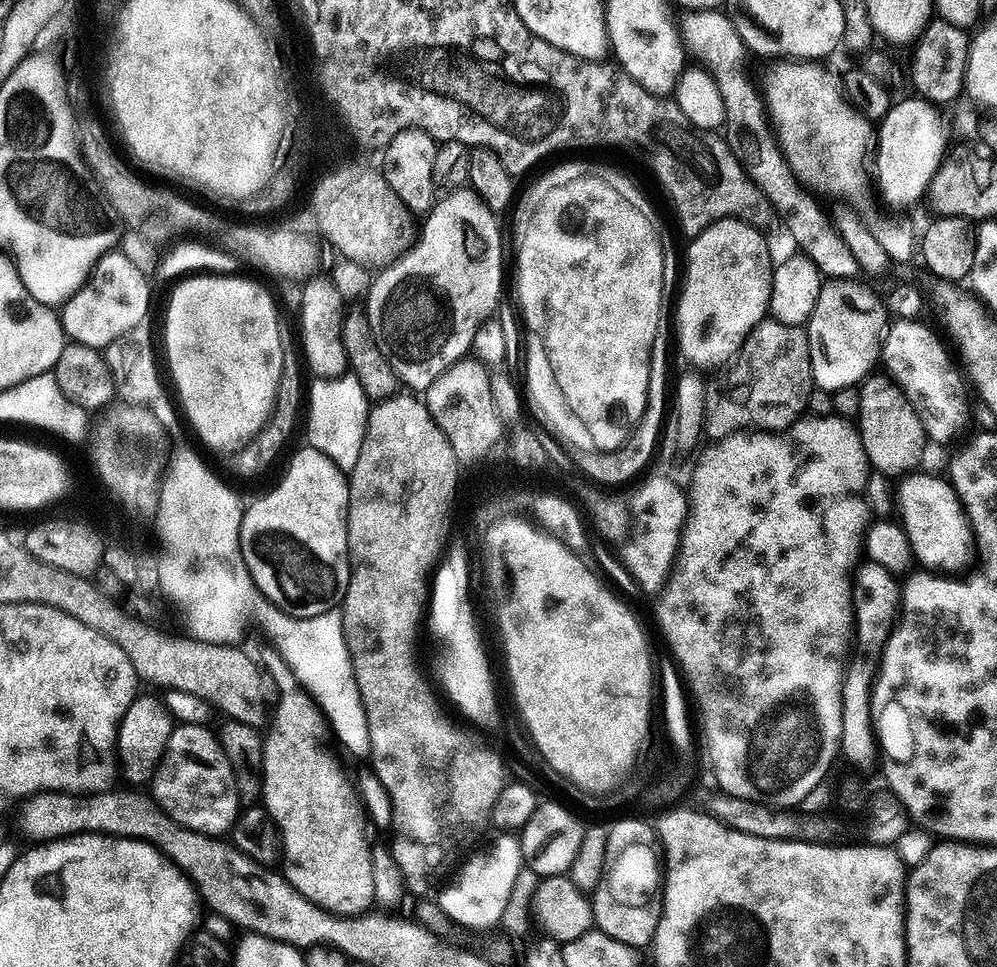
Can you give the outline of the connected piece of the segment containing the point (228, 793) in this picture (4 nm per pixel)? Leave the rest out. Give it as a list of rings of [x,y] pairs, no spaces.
[[[177,723],[173,727],[166,742],[166,750],[158,762],[155,774],[152,775],[150,795],[171,820],[195,832],[205,832],[207,836],[219,837],[227,833],[235,824],[242,808],[240,793],[236,791],[236,779],[220,745],[219,735],[211,727],[203,724]]]

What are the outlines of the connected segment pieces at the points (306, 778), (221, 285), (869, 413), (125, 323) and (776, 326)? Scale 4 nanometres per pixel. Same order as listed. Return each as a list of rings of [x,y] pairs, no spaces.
[[[260,648],[258,652],[258,663],[265,672],[269,672],[274,676],[277,682],[277,700],[270,712],[270,723],[267,725],[268,736],[263,737],[264,741],[264,766],[262,769],[262,807],[268,812],[268,816],[276,824],[276,831],[280,834],[280,843],[282,845],[282,875],[284,879],[290,882],[290,886],[294,886],[294,890],[298,890],[298,894],[302,894],[310,902],[317,904],[319,908],[323,908],[325,912],[330,912],[334,916],[359,916],[369,911],[368,907],[374,904],[374,874],[372,873],[372,849],[373,845],[368,844],[368,832],[364,829],[366,826],[366,813],[362,807],[361,799],[354,787],[350,776],[344,773],[344,768],[340,765],[338,757],[332,753],[332,748],[328,745],[330,741],[330,729],[328,721],[324,719],[324,711],[316,704],[316,700],[309,692],[305,690],[296,681],[296,676],[290,670],[290,666],[286,666],[286,662],[280,656],[272,656],[272,652],[265,652]]]
[[[192,274],[181,279],[175,285],[172,297],[168,300],[168,309],[164,312],[164,352],[168,355],[168,368],[172,371],[172,380],[176,383],[176,392],[180,395],[180,404],[188,415],[194,431],[200,435],[200,440],[208,448],[216,452],[233,454],[244,448],[255,438],[272,416],[272,411],[278,394],[279,379],[286,366],[284,348],[280,345],[280,316],[276,313],[276,304],[272,296],[260,284],[252,280],[243,280],[239,274]]]
[[[887,374],[869,376],[859,385],[859,390],[858,427],[869,465],[875,471],[877,468],[882,475],[896,476],[895,478],[903,478],[917,471],[921,467],[920,459],[924,456],[924,447],[929,447],[930,441],[906,394]]]
[[[118,250],[107,252],[103,258],[92,268],[92,273],[88,275],[88,281],[77,290],[59,309],[58,315],[64,335],[71,343],[90,346],[91,348],[105,349],[110,342],[114,342],[119,336],[124,336],[134,326],[145,323],[148,312],[148,303],[152,300],[152,288],[149,277],[142,274],[142,270],[126,259],[126,254]]]
[[[764,319],[744,340],[727,372],[728,380],[722,381],[720,388],[709,387],[705,394],[704,432],[712,435],[713,441],[741,430],[779,432],[791,428],[807,409],[814,387],[807,331]]]

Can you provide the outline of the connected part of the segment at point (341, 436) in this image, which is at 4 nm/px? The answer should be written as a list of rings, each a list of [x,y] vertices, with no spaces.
[[[351,374],[335,376],[332,380],[313,379],[306,388],[306,408],[308,404],[308,440],[311,447],[316,448],[326,458],[330,458],[337,466],[350,474],[358,462],[358,454],[362,454],[362,438],[366,434],[366,422],[370,411],[370,399],[362,390],[362,383]]]

